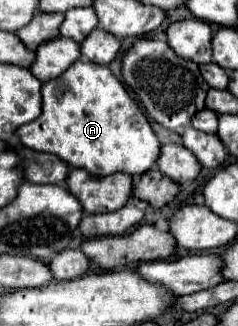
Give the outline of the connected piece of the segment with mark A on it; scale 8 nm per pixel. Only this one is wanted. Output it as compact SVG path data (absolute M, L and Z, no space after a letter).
M86 59L74 61L60 77L50 79L42 85L42 115L22 127L16 129L20 143L32 151L50 153L60 157L68 167L80 167L96 177L112 175L112 173L128 173L142 175L148 171L160 153L160 143L150 129L146 117L136 107L124 85L112 75L108 67L88 63Z

